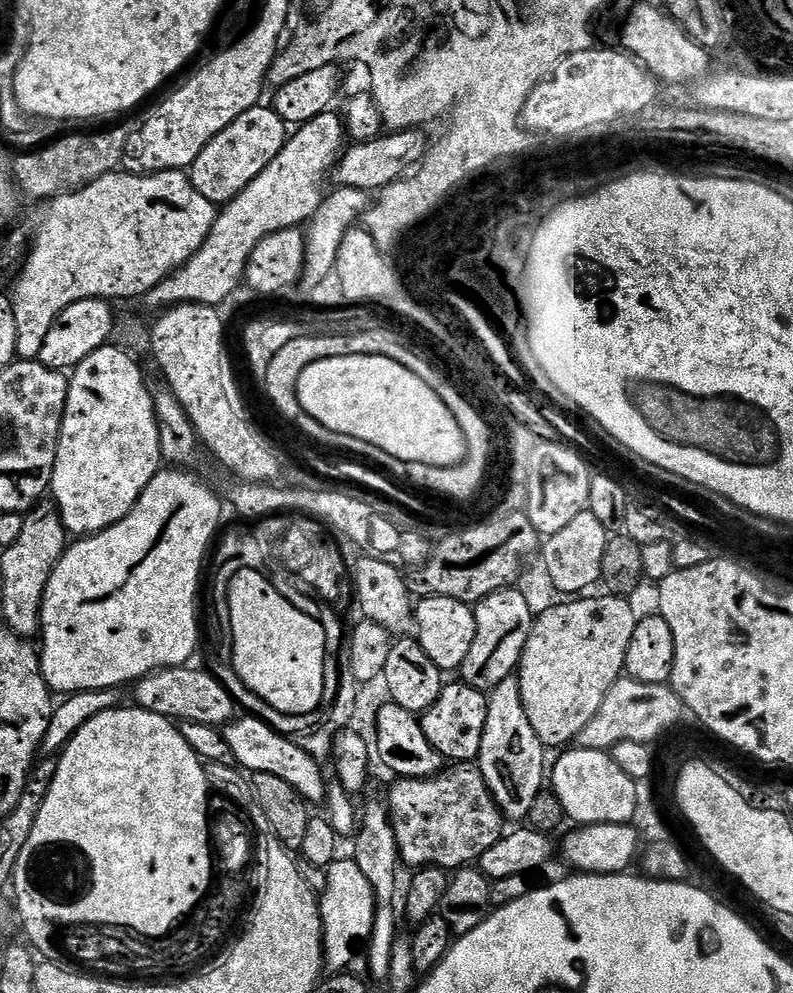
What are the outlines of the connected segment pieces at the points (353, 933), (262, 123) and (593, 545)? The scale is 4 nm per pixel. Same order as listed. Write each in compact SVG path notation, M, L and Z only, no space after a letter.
M337 858L325 872L326 888L318 898L323 926L325 971L340 974L351 967L357 954L372 935L376 921L376 892L354 858Z
M257 106L246 110L246 114L238 114L222 134L218 134L198 154L198 158L192 163L190 179L194 190L202 194L210 203L217 206L228 204L235 196L242 194L274 158L284 149L290 135L289 125L270 106Z
M585 510L583 512L578 513L578 515L576 515L573 518L573 520L571 520L570 523L568 523L565 526L565 528L563 528L562 530L558 530L558 534L554 534L553 536L547 537L547 539L543 541L542 553L544 552L544 572L546 575L548 575L549 582L552 583L553 586L556 587L557 590L560 591L562 595L564 595L561 597L564 598L579 597L581 594L587 593L589 590L592 590L592 589L587 590L587 588L592 588L595 586L595 584L599 585L601 583L601 576L603 574L603 559L606 555L606 548L609 539L610 539L610 533L608 531L608 528L606 526L602 526L602 522L598 522L598 518L594 518L594 514L592 512Z

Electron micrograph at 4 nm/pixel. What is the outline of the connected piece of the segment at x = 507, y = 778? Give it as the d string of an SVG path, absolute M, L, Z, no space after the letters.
M513 674L503 679L488 697L486 727L482 734L476 766L480 769L483 780L505 819L510 822L522 822L527 819L538 794L544 790L548 752L546 745L535 733L534 726L530 725L530 718L522 705L517 675Z

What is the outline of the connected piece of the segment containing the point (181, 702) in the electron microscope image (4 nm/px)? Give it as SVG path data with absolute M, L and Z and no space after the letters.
M193 666L178 668L164 668L161 672L154 672L151 676L143 676L134 685L136 691L135 707L145 708L159 716L165 716L173 722L200 722L202 726L212 726L223 729L232 723L238 712L238 705L232 699L231 692L215 675L199 672Z

